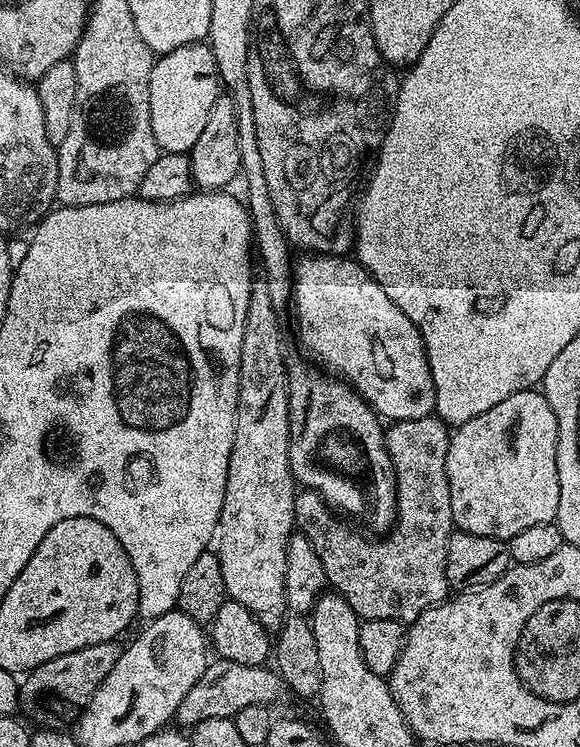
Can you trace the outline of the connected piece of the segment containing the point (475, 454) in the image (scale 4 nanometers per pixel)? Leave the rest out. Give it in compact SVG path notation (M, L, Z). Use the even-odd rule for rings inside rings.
M529 390L510 394L486 414L470 418L451 433L446 454L446 474L450 482L452 522L459 531L510 541L514 534L538 522L553 522L558 514L558 418L550 410L543 391Z

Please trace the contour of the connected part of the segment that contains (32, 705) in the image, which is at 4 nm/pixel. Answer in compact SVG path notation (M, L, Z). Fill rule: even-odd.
M107 640L98 642L94 646L82 646L82 650L74 650L70 654L50 658L50 662L31 669L20 684L19 711L25 712L40 730L46 728L60 730L71 725L74 716L68 712L48 712L48 704L65 704L68 708L76 708L75 710L87 708L94 690L102 686L106 674L110 674L110 670L114 670L118 662L122 651L121 645L118 645L116 640Z

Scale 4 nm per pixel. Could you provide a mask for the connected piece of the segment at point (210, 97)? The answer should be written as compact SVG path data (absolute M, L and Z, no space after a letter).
M201 42L163 53L150 70L150 126L161 152L191 153L198 142L210 106L221 99L222 85L211 47Z

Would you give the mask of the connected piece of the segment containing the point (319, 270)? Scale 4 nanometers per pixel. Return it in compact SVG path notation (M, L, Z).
M304 254L301 257L294 268L291 303L294 308L296 304L300 344L313 356L311 359L321 360L329 373L351 384L377 416L385 421L417 420L433 415L436 391L418 326L414 326L414 322L410 322L410 318L406 318L406 314L402 314L394 302L390 302L386 290L378 286L376 279L364 269L359 260L347 255Z

